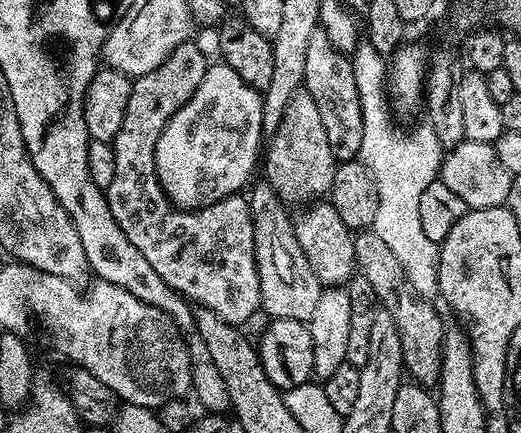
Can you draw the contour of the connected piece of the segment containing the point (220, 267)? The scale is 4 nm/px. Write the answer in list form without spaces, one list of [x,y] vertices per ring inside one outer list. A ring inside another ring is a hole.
[[[190,39],[178,47],[174,47],[171,55],[154,71],[135,78],[130,91],[130,103],[126,103],[126,115],[122,115],[122,127],[112,142],[114,151],[114,179],[106,191],[110,215],[114,215],[114,223],[122,227],[122,235],[142,251],[146,263],[166,279],[166,283],[189,302],[201,309],[210,309],[223,321],[237,327],[247,326],[247,321],[255,313],[261,312],[260,284],[258,283],[258,267],[256,266],[256,236],[252,212],[248,206],[248,198],[244,195],[223,197],[218,203],[207,205],[201,209],[177,209],[172,200],[164,194],[164,188],[156,174],[154,151],[166,123],[189,101],[198,91],[198,83],[206,75],[210,61]]]

